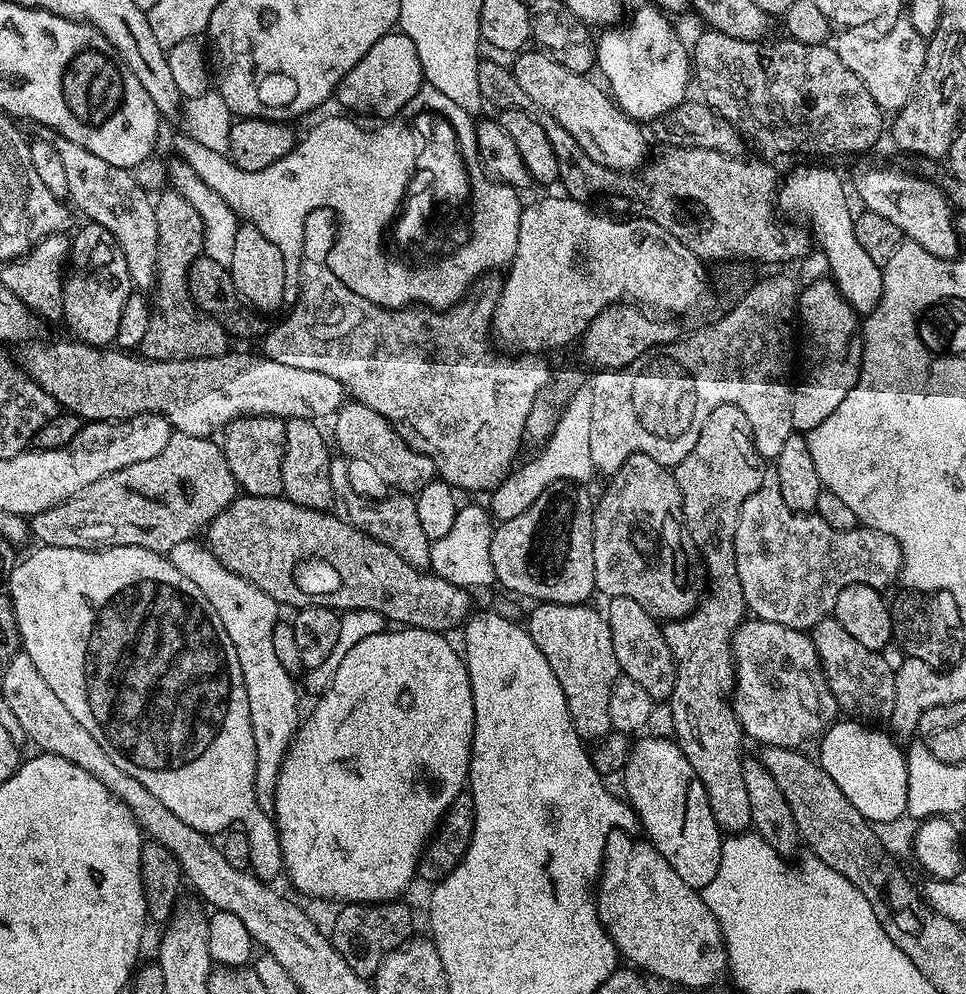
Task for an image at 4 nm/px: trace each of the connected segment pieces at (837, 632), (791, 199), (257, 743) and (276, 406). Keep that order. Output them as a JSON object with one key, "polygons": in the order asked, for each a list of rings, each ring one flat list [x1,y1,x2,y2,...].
{"polygons":[[[825,618,811,629,810,635,818,650,820,664,823,666,824,673,827,676,828,685,841,709,851,717,876,722,878,718,889,719,894,708,894,698,897,697,896,673,893,665,885,659,883,653,868,650,860,642,855,641,849,632,835,618]],[[820,166,796,168,783,177,777,189,777,207,783,215,808,218,815,243,828,257,832,282,838,286,839,292,850,302,857,315,867,316,873,312,882,296,883,267,871,261,854,235,855,217,850,212,841,178,834,171]],[[199,539,178,542,178,546,172,548,170,559,175,568,182,570,182,574,186,574,202,594,206,594,206,602,214,606,214,614,222,618,222,626,226,626,226,634,230,634,230,642,234,642,238,666,242,666,242,678,246,682,246,698,250,702,250,726,254,726,254,794,261,810,271,813,280,767,302,723,297,681,274,654,271,634,278,621,277,602,246,578,222,566,222,562,218,562,216,555]],[[60,340,57,344,29,343,25,347,28,349,24,352,22,367,38,382,38,386,56,399,61,409,79,416,84,422,125,420,143,412,153,412,165,416,177,432,212,438,240,416,277,416,285,422,294,418,324,422,324,419,335,417,336,411,346,402,346,393,338,378,318,374,318,370,298,370,298,366,274,362,263,354,251,356,248,352,229,350,222,356,197,360,146,360,112,346,93,346,68,340]]]}

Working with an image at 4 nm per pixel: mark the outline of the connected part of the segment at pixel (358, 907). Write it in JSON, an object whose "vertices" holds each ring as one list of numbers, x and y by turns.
{"vertices":[[399,899,386,900,382,904,349,904,336,916,332,924,330,939,332,945,346,958,346,966,354,970,354,974,365,978,375,977,378,966,391,952,403,944,412,924,408,921,408,908]]}

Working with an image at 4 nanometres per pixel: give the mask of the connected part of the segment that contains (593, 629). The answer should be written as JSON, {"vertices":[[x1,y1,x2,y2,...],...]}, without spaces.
{"vertices":[[537,603,536,608,526,619,526,627,530,638,534,638,534,646,542,650,546,662,550,662,550,670,554,670,554,678,558,678,558,686,562,686,562,694,566,694,566,706,570,710,570,718,574,722,574,730,585,742,599,742,613,731,610,722,610,690,614,681,622,675,618,666,618,658,614,658,614,638,610,634,605,613,595,612,582,604,545,604]]}

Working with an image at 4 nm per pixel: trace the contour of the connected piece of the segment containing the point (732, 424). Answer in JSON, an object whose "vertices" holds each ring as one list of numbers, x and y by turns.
{"vertices":[[723,404,722,406,718,406,718,410,714,410,714,414,710,414,710,418,706,418,706,426,702,426,702,434,698,434,698,442,694,442,694,450,690,450,690,454,686,454,686,458,682,458,682,462,675,465,674,468,680,497,684,499,684,507,682,509,683,527,690,533,691,543,693,540,694,543,701,544,701,546,704,547,704,568,708,571,708,593,705,594,704,601,702,601,701,604,699,601,688,615,681,616,678,620,665,623,662,628,666,642,672,651,672,657,676,660,676,681,674,682,674,690,670,697,670,705,672,704,672,728,676,731,676,733,674,733,676,745,682,750,682,754,686,754,690,766,694,766,694,774,698,774,698,778,706,790,706,798,710,802,710,810,714,814,714,822,720,826,720,831,724,834,746,832,752,828,750,797,746,795,746,778,744,777,742,755,740,756,742,733,733,704,736,690,736,666,732,658,732,636,735,634,736,628,739,627,740,624,743,624,746,619,746,605,744,595,742,594,742,582,738,582,738,566,736,565,736,555,734,554,734,534,738,530,738,518,740,517,740,511,746,502,746,498,750,498,750,494,754,494,754,490,758,490,758,486,762,486,766,475,766,469,764,469,764,467,766,467,766,461,763,456,758,454,758,450,756,449,756,439,752,436,750,418,746,418,746,414,742,414,742,410,738,405]]}

